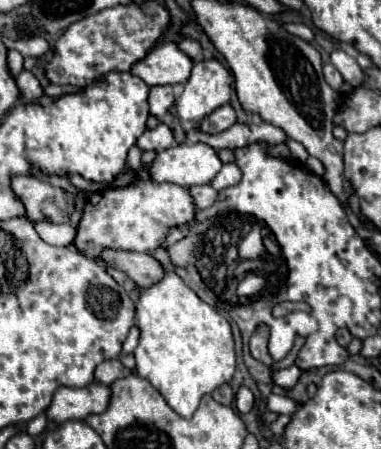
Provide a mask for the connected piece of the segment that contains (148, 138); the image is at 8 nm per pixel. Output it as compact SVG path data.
M159 123L159 125L157 125L155 129L151 129L151 131L145 131L145 133L137 139L137 145L139 145L141 151L157 151L157 153L169 149L173 143L175 143L173 133L171 133L171 129L169 129L167 125L163 125L163 123Z

